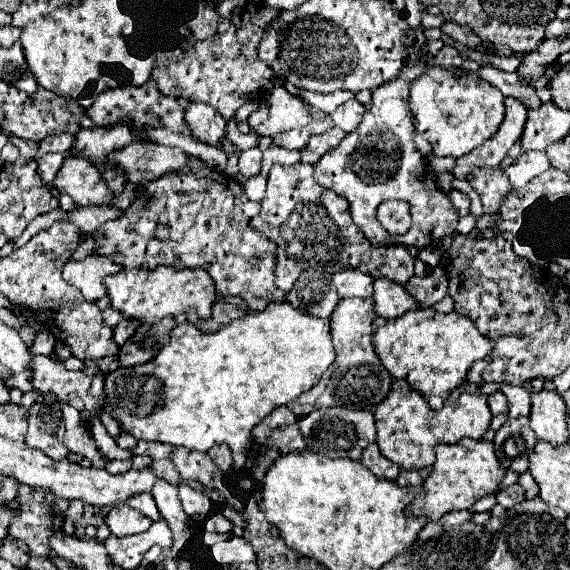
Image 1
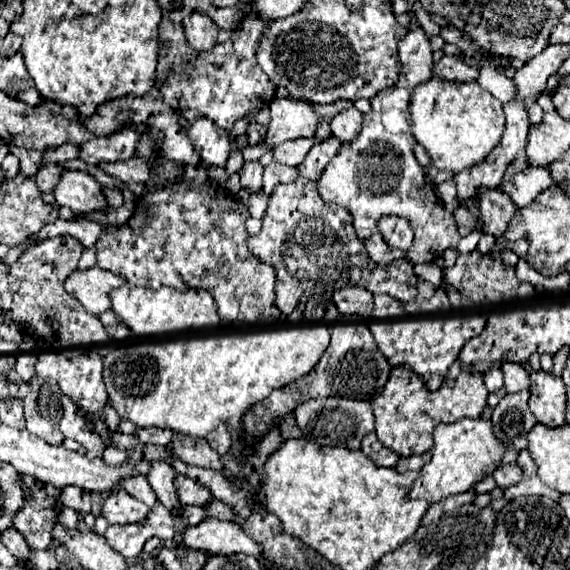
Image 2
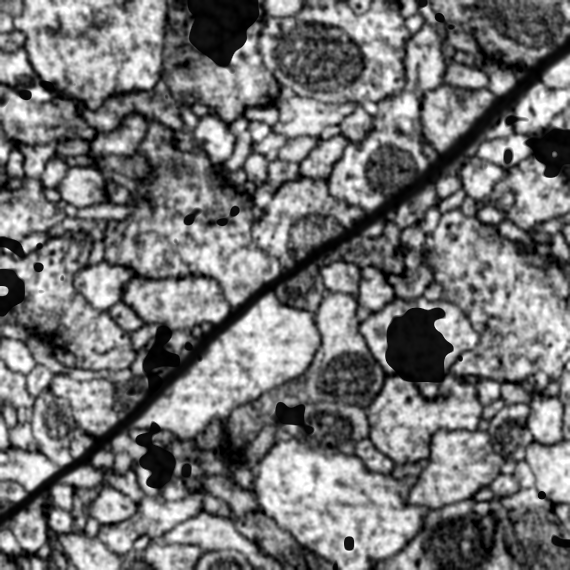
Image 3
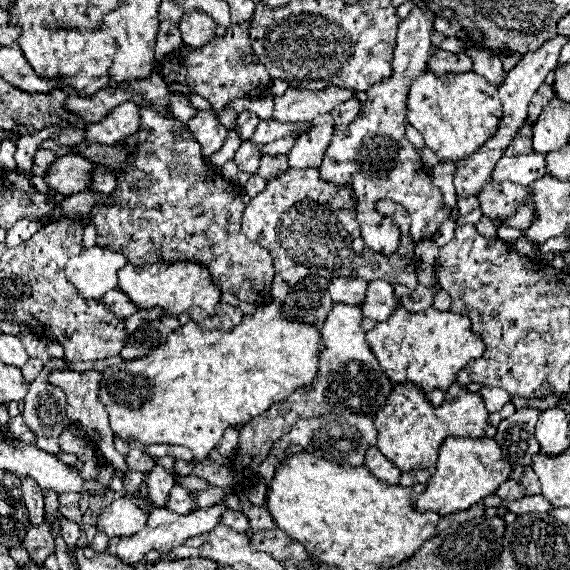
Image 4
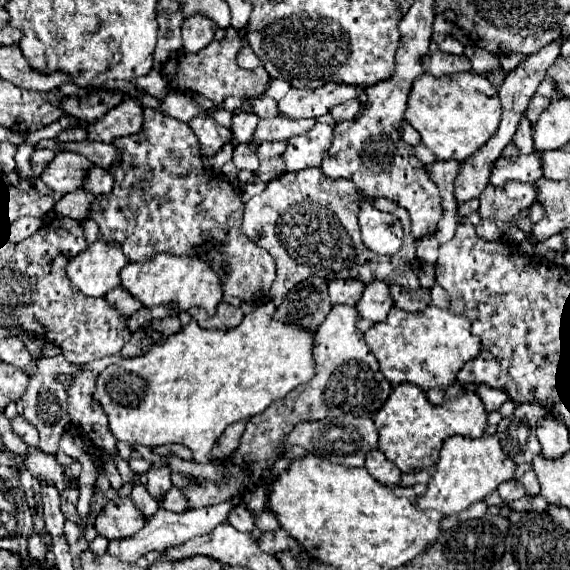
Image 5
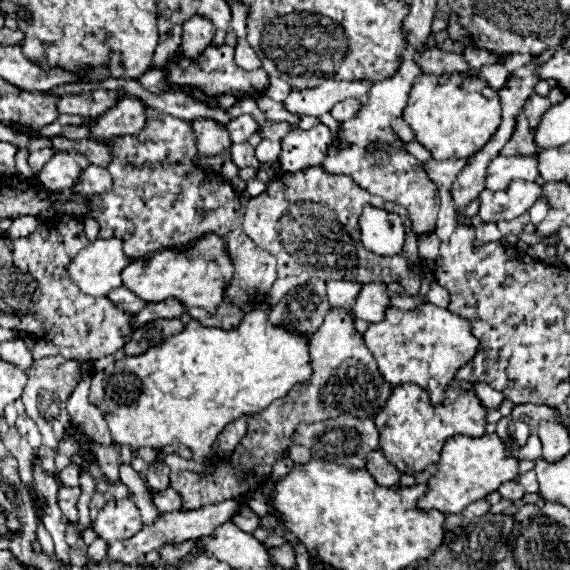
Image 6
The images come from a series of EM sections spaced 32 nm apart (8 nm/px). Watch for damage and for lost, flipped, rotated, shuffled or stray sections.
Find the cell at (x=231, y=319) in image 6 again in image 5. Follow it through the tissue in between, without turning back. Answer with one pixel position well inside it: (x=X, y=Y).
(x=227, y=317)

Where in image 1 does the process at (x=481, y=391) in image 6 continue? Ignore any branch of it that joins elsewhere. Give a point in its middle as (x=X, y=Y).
(x=498, y=402)

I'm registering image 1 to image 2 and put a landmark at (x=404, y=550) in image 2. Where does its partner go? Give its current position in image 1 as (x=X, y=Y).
(x=406, y=562)

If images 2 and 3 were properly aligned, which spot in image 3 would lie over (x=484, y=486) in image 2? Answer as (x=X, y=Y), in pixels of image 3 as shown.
(x=480, y=496)

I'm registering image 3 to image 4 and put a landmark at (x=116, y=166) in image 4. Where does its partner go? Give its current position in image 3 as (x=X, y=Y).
(x=125, y=176)

